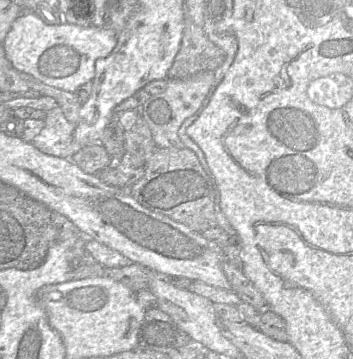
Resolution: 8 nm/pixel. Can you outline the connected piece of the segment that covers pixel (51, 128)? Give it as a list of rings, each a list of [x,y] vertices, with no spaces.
[[[58,105],[46,112],[44,127],[41,132],[35,136],[31,143],[45,154],[70,159],[82,148],[82,146],[78,144],[73,137],[75,125],[76,124],[73,124],[66,119],[62,109]]]

